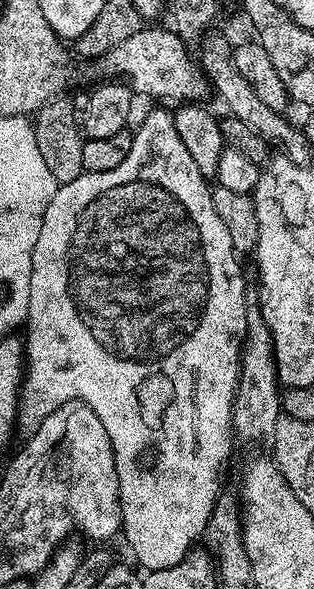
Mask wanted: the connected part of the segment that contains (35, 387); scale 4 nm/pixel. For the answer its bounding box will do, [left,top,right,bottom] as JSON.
[17,111,247,572]

